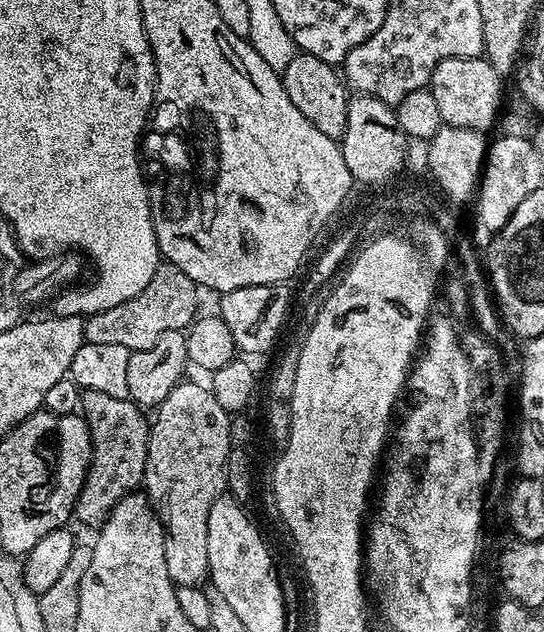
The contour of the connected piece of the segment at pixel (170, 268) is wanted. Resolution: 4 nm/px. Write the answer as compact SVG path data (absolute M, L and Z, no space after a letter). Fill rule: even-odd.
M164 261L157 268L153 280L129 300L117 304L117 308L105 308L105 312L89 314L83 318L83 341L89 344L122 344L130 350L153 348L165 332L186 331L197 317L200 291L195 281L181 268Z

